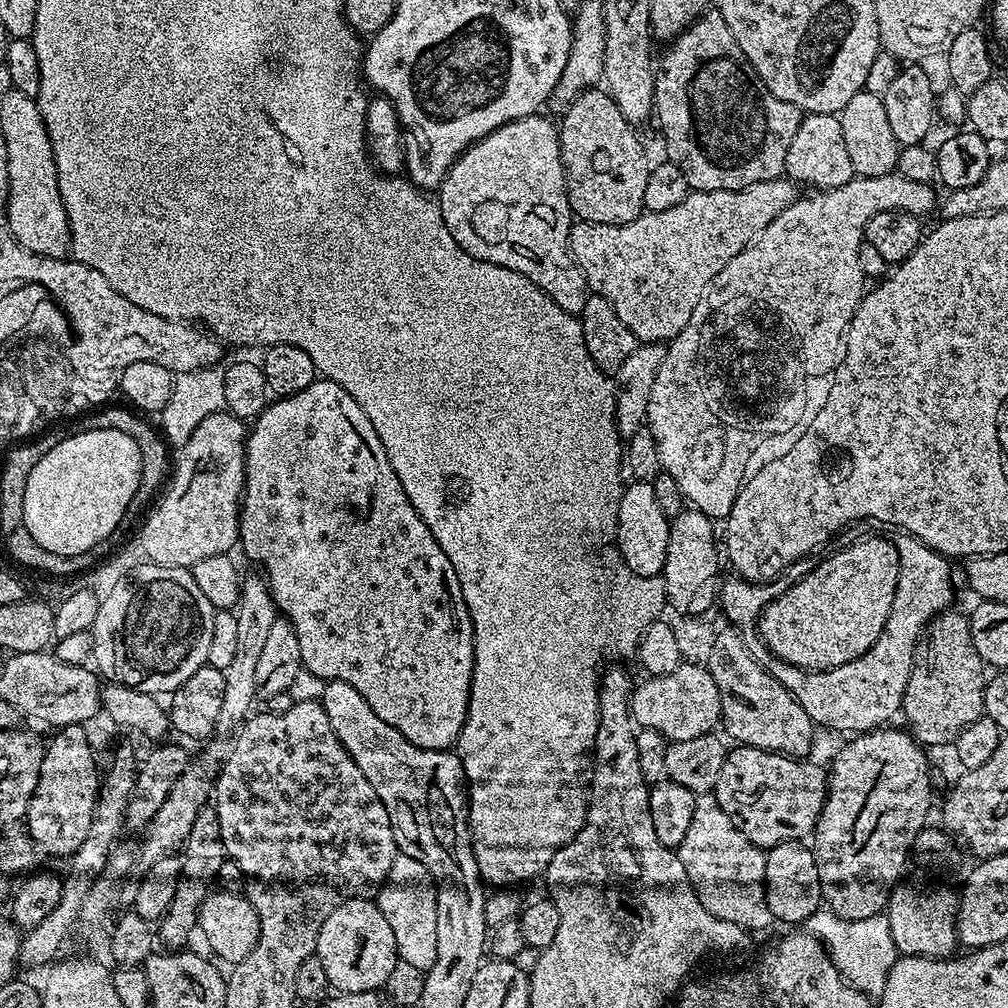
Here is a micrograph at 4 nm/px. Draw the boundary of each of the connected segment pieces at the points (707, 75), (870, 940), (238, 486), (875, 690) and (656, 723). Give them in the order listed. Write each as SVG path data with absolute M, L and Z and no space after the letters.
M706 10L667 45L655 69L654 112L660 115L667 159L686 177L694 192L742 192L758 182L778 180L785 175L784 163L790 142L802 119L798 106L774 98L742 54L726 18L718 10Z
M821 910L807 920L806 930L812 936L819 938L820 943L828 949L828 957L840 972L840 977L850 987L867 996L880 997L886 986L888 971L898 959L894 938L890 938L890 922L887 915L847 920L838 918L830 911Z
M225 410L223 412L215 412L214 414L207 415L206 418L204 418L202 422L195 427L195 430L190 438L183 441L179 445L180 450L177 456L175 453L167 488L161 495L161 498L163 498L160 504L158 502L153 507L153 510L155 509L154 512L147 518L146 521L144 520L140 526L144 530L144 544L146 544L146 550L154 556L155 564L189 569L195 562L200 562L205 558L227 555L232 550L230 548L232 546L234 548L237 545L240 534L240 502L243 499L244 490L244 446L247 441L247 433L248 428L245 421L238 419L236 416L233 416L231 412Z
M897 531L891 537L893 546L898 550L898 586L894 590L894 606L890 606L890 618L886 618L886 626L882 626L882 634L878 634L878 642L862 654L862 658L854 658L854 662L846 662L846 666L831 668L825 672L805 672L804 669L787 664L773 656L764 641L756 644L752 640L752 632L744 644L748 652L767 670L786 690L790 690L793 698L806 710L813 725L833 728L844 734L871 732L874 728L887 725L895 716L901 715L903 695L906 693L907 679L910 678L912 656L916 642L922 629L949 607L952 600L952 568L949 557L941 556L933 548L928 548L909 532Z
M682 662L670 674L648 676L632 689L630 701L632 719L640 728L658 730L664 739L671 742L686 742L690 738L702 738L721 723L720 695L714 678L703 663Z

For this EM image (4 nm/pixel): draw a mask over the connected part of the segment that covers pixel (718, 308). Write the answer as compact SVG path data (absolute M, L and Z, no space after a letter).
M899 174L887 176L856 176L846 182L845 185L834 189L817 191L816 196L801 195L766 230L757 234L755 240L742 250L710 282L710 286L704 292L704 297L694 306L694 314L690 314L690 322L666 347L666 358L662 358L662 366L658 366L658 378L654 378L654 386L650 390L650 402L648 403L648 418L646 427L651 432L654 442L658 446L658 458L662 471L670 474L674 482L678 482L678 490L682 490L685 501L691 507L700 509L713 521L720 522L728 517L734 506L734 498L738 498L740 485L746 479L749 471L748 463L752 460L752 451L771 434L776 428L775 416L781 416L784 424L792 428L796 423L801 423L800 415L808 404L808 379L811 376L824 376L836 371L836 367L844 357L844 337L848 334L848 327L854 318L854 314L860 305L860 299L866 291L866 278L862 274L862 266L858 266L858 250L864 243L864 231L866 222L874 218L874 214L882 214L886 210L895 212L909 212L912 216L927 217L927 212L935 213L938 208L938 195L932 184L922 182L910 182L910 178L902 178Z

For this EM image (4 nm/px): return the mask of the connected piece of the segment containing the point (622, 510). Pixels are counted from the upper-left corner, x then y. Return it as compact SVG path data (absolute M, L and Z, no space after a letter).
M632 480L621 491L620 505L616 511L615 547L622 563L639 576L659 576L666 562L666 542L670 517L662 514L658 506L658 497L654 495L654 486L647 480Z

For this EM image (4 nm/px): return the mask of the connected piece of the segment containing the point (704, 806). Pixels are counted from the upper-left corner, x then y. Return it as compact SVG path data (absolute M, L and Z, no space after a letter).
M699 793L693 821L676 850L695 892L711 916L754 932L773 925L768 903L764 901L765 858L767 853L750 842L730 822L715 793Z

